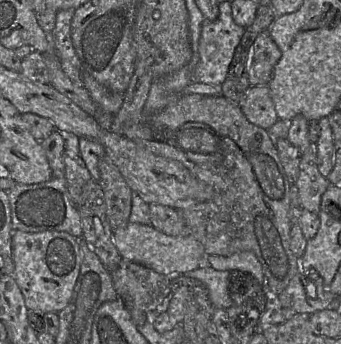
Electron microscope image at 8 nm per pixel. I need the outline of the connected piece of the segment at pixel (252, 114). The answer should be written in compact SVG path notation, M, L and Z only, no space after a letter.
M250 86L238 105L251 123L265 130L279 119L268 86Z

